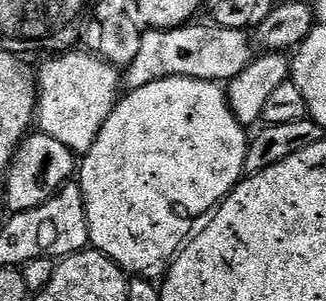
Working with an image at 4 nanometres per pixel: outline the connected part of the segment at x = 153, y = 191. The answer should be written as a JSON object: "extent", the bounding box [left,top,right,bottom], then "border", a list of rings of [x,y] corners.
{"extent":[76,78,248,280],"border":[[[165,78],[164,80],[156,80],[152,84],[144,84],[144,88],[131,90],[125,96],[118,98],[111,115],[100,128],[99,134],[95,136],[95,142],[81,159],[76,178],[81,185],[84,204],[86,205],[90,246],[99,250],[101,254],[108,255],[120,269],[126,271],[127,275],[158,280],[169,270],[174,255],[195,233],[194,221],[202,217],[205,219],[217,207],[218,203],[227,198],[230,191],[242,181],[246,174],[248,130],[247,127],[241,126],[237,122],[236,116],[230,111],[225,89],[216,82],[205,82],[195,78]]]}

